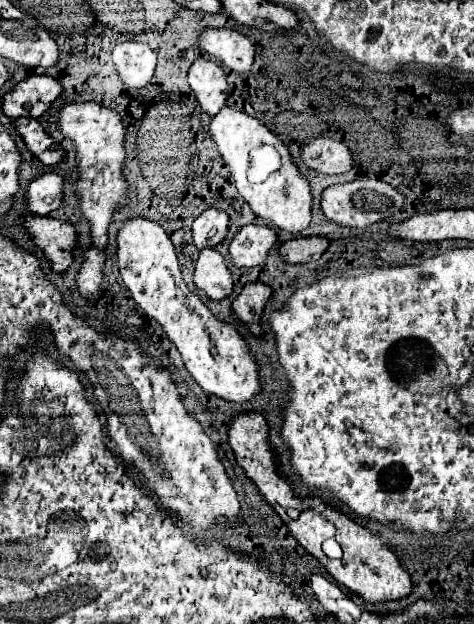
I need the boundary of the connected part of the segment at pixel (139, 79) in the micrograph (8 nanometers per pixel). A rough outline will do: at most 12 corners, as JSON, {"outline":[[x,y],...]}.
{"outline":[[117,43],[111,57],[131,93],[147,87],[157,55],[147,43]]}

